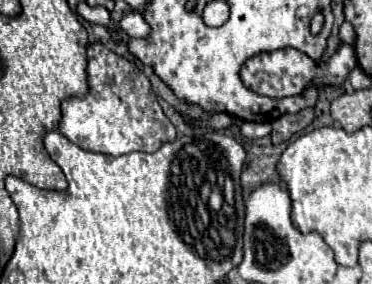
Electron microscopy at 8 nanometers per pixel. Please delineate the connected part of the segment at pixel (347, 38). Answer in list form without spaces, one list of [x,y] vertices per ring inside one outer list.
[[[344,21],[339,29],[339,37],[344,44],[355,44],[355,31],[351,23]]]

